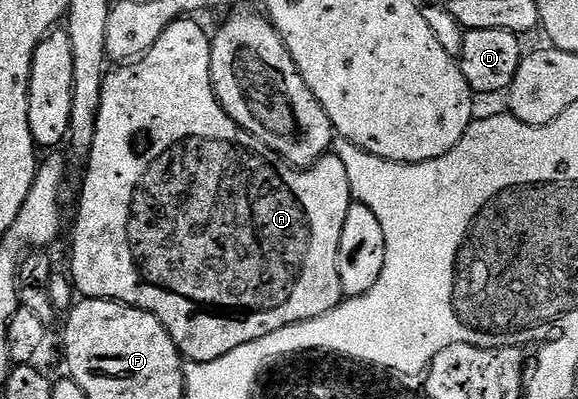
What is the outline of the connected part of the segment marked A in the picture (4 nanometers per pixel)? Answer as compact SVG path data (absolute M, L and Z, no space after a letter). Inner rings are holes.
M183 17L176 20L175 23L170 23L168 29L164 29L164 33L160 33L160 37L146 50L142 58L135 59L125 65L115 66L107 74L102 86L100 113L96 117L96 137L88 160L90 172L87 173L86 180L82 183L82 200L78 203L78 220L74 223L74 248L70 251L70 271L68 270L68 275L74 284L75 292L79 296L87 299L113 299L116 303L123 303L125 307L135 307L141 311L152 313L158 318L160 325L164 325L164 329L168 329L168 333L175 345L178 346L178 352L182 354L183 360L191 363L207 363L224 357L224 353L232 353L232 349L240 349L240 345L244 345L248 341L268 337L268 333L276 333L276 329L284 329L288 325L300 321L312 321L316 317L328 313L342 302L344 296L340 289L340 269L336 269L336 253L340 253L340 229L344 229L344 217L350 208L352 196L348 185L348 171L344 169L344 161L340 161L338 155L327 153L310 167L301 169L292 167L285 163L276 152L268 150L256 136L245 131L236 121L232 121L232 117L228 117L228 113L222 108L220 101L214 95L214 86L210 83L211 36L208 31L206 35L205 29L196 20L197 18L194 17Z

